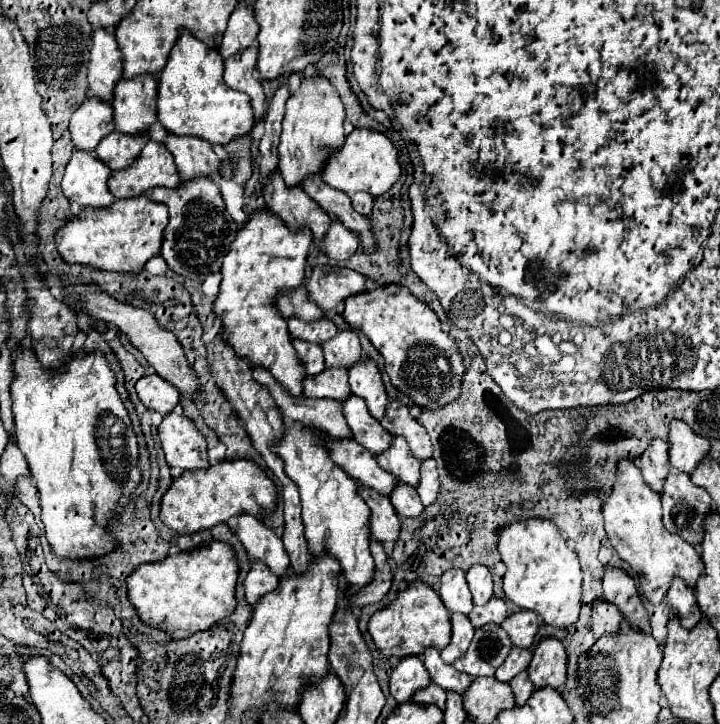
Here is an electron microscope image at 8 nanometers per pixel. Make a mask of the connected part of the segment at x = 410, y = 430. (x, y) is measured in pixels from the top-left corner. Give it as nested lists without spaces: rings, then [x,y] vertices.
[[[389,400],[385,416],[379,422],[387,432],[403,436],[409,442],[415,458],[425,460],[431,456],[433,446],[427,430],[409,414],[409,408],[401,400]]]

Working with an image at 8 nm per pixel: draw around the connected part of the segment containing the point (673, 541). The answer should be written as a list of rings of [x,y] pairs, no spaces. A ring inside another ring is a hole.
[[[633,460],[617,462],[617,478],[609,498],[603,502],[605,530],[611,546],[617,550],[621,560],[625,560],[631,570],[641,576],[641,590],[653,602],[659,604],[669,590],[673,576],[683,578],[689,586],[695,586],[697,578],[703,574],[703,562],[693,544],[673,536],[661,522],[661,500],[641,476],[641,470]]]

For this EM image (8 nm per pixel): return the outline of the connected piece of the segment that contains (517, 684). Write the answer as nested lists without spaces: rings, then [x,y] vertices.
[[[519,672],[517,678],[513,678],[513,680],[509,682],[509,686],[511,686],[513,694],[515,694],[515,702],[517,702],[517,704],[525,704],[525,702],[529,700],[531,692],[535,690],[533,684],[531,684],[531,680],[527,678],[527,672]]]

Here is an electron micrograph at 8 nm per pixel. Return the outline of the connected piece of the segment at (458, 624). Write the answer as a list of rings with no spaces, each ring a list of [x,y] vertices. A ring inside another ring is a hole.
[[[455,612],[451,614],[451,642],[441,650],[441,658],[447,662],[447,664],[453,664],[459,656],[463,656],[469,648],[469,642],[475,634],[475,628],[471,626],[469,618],[467,616],[461,616],[461,612]]]

